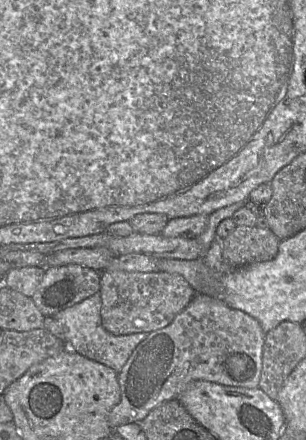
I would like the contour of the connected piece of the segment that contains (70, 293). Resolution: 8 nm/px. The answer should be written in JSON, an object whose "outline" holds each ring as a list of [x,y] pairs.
{"outline":[[[77,264],[45,267],[43,279],[31,298],[45,317],[53,316],[97,293],[100,281],[101,272]]]}

